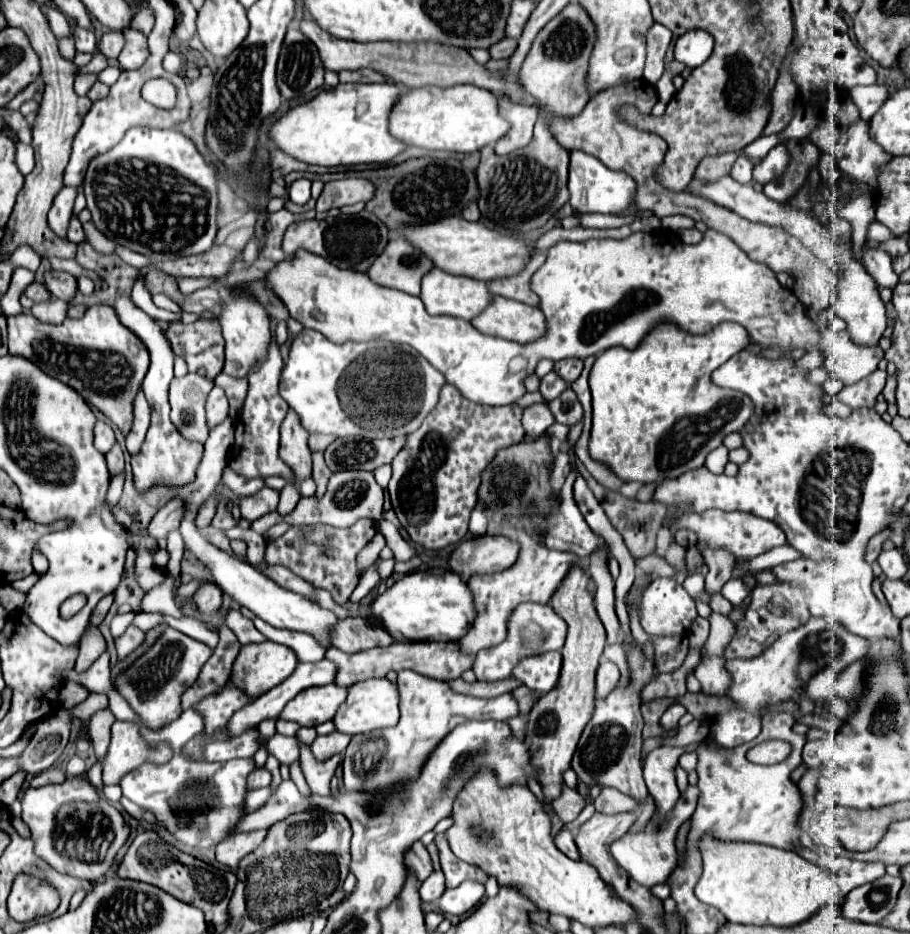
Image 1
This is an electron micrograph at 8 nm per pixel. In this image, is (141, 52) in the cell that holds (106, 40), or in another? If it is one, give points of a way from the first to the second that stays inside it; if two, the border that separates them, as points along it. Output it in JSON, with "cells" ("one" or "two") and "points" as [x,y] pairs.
{"cells":"two","points":[[116,62],[118,60],[118,56],[121,54],[121,51],[124,49],[126,43],[124,38],[125,32]]}

